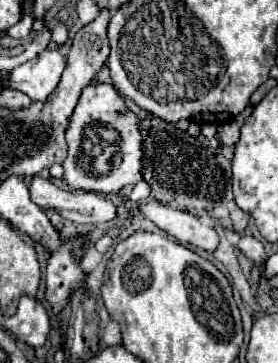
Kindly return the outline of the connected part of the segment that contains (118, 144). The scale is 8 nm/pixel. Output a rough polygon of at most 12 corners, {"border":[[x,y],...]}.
{"border":[[110,83],[84,87],[64,183],[112,193],[142,181],[140,117]]}

